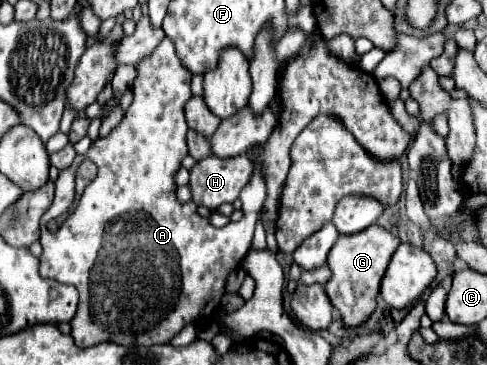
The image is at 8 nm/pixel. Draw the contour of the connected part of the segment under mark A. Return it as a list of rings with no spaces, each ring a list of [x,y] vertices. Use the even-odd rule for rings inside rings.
[[[167,37],[147,59],[141,59],[135,65],[135,71],[137,77],[131,85],[133,103],[125,111],[123,121],[107,137],[97,139],[85,155],[77,155],[73,165],[65,169],[75,171],[83,159],[91,159],[99,169],[97,177],[83,191],[77,209],[55,233],[41,225],[43,255],[39,273],[59,283],[73,285],[79,291],[79,307],[71,319],[71,337],[77,347],[91,347],[101,341],[113,341],[127,347],[137,343],[169,343],[185,323],[199,323],[213,317],[221,307],[219,299],[225,293],[225,279],[245,257],[253,239],[255,221],[267,199],[263,165],[255,155],[255,149],[261,145],[251,145],[245,155],[251,159],[255,171],[251,183],[241,191],[241,197],[245,197],[241,221],[215,229],[209,219],[197,213],[195,203],[177,203],[173,173],[181,167],[181,159],[187,155],[185,133],[189,127],[185,123],[183,105],[191,97],[191,71],[183,67],[175,45]]]

